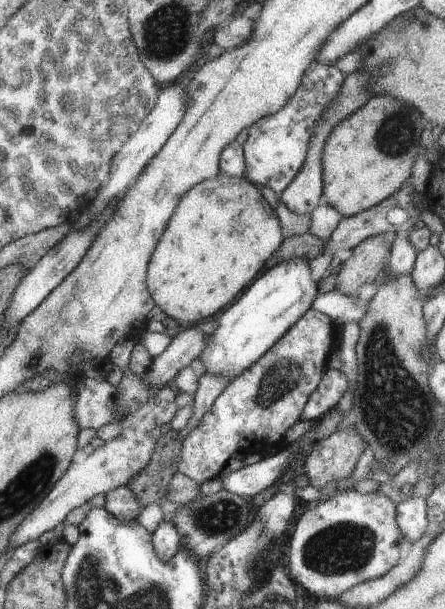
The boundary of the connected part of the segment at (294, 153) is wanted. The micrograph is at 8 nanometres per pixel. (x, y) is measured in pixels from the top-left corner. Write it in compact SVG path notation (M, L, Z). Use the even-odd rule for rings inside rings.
M318 65L300 79L300 86L277 113L251 124L248 138L243 143L246 158L244 177L251 183L282 193L302 168L319 114L336 98L346 77L335 66Z

